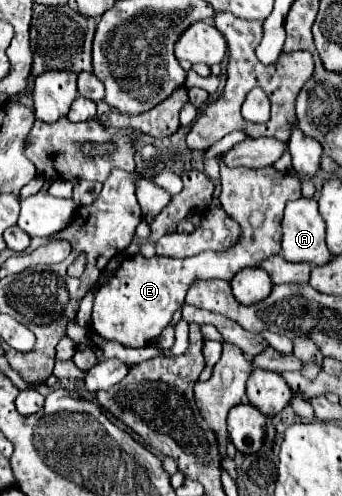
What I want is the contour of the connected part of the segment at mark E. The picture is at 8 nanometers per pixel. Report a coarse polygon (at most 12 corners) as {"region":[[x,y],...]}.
{"region":[[221,161],[221,207],[241,243],[187,259],[135,253],[99,289],[91,329],[147,347],[193,279],[281,253],[301,181]]}

